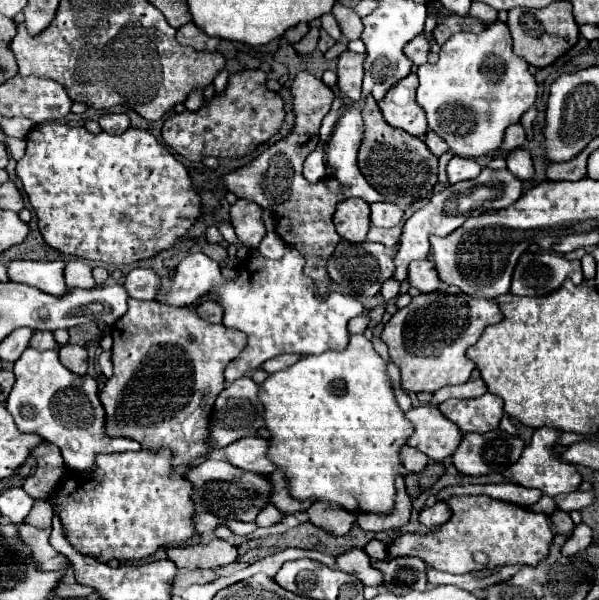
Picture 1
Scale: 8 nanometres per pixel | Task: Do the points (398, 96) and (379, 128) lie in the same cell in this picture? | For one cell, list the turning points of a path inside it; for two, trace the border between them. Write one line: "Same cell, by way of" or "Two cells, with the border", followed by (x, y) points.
Two cells, with the border (377, 101), (384, 120), (390, 126), (400, 128), (400, 130), (412, 133), (412, 136), (422, 138)

